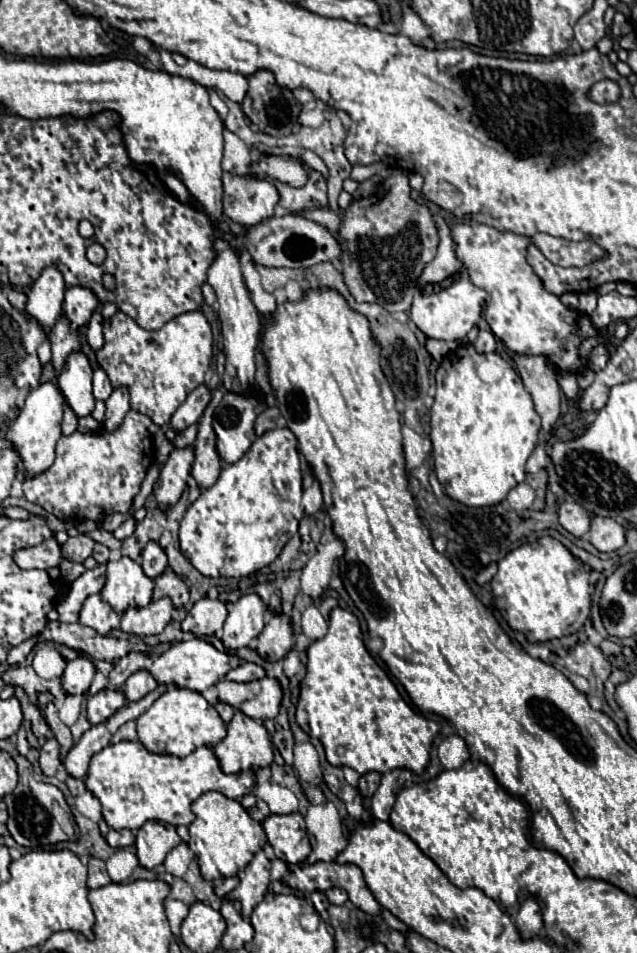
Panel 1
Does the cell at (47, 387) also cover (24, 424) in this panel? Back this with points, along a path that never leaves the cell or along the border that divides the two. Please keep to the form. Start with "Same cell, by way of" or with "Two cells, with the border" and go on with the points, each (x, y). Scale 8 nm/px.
Same cell, by way of (32, 428)

